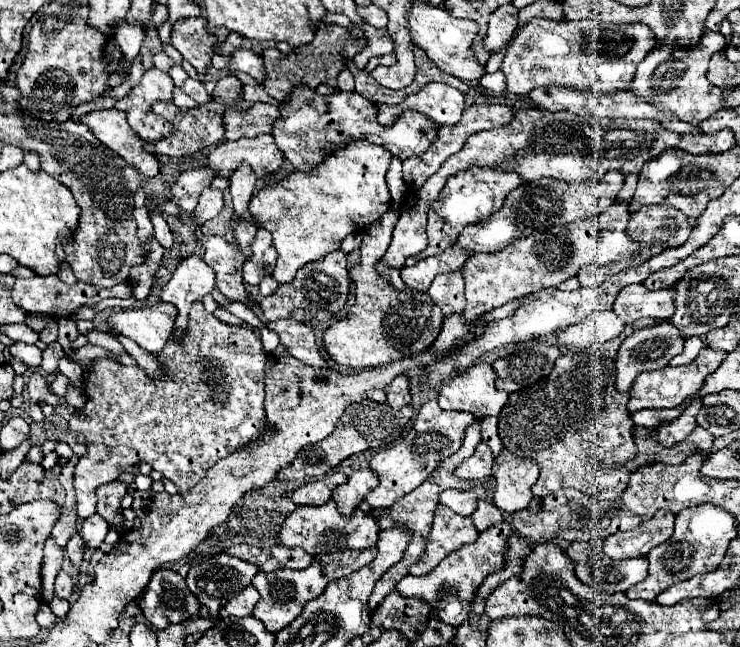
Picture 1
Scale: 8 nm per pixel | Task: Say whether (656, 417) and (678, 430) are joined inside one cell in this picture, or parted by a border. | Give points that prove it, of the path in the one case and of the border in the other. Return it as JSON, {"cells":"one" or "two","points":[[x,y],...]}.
{"cells":"two","points":[[651,433],[657,431],[664,424],[676,421],[683,414],[683,411],[694,402],[694,399]]}

